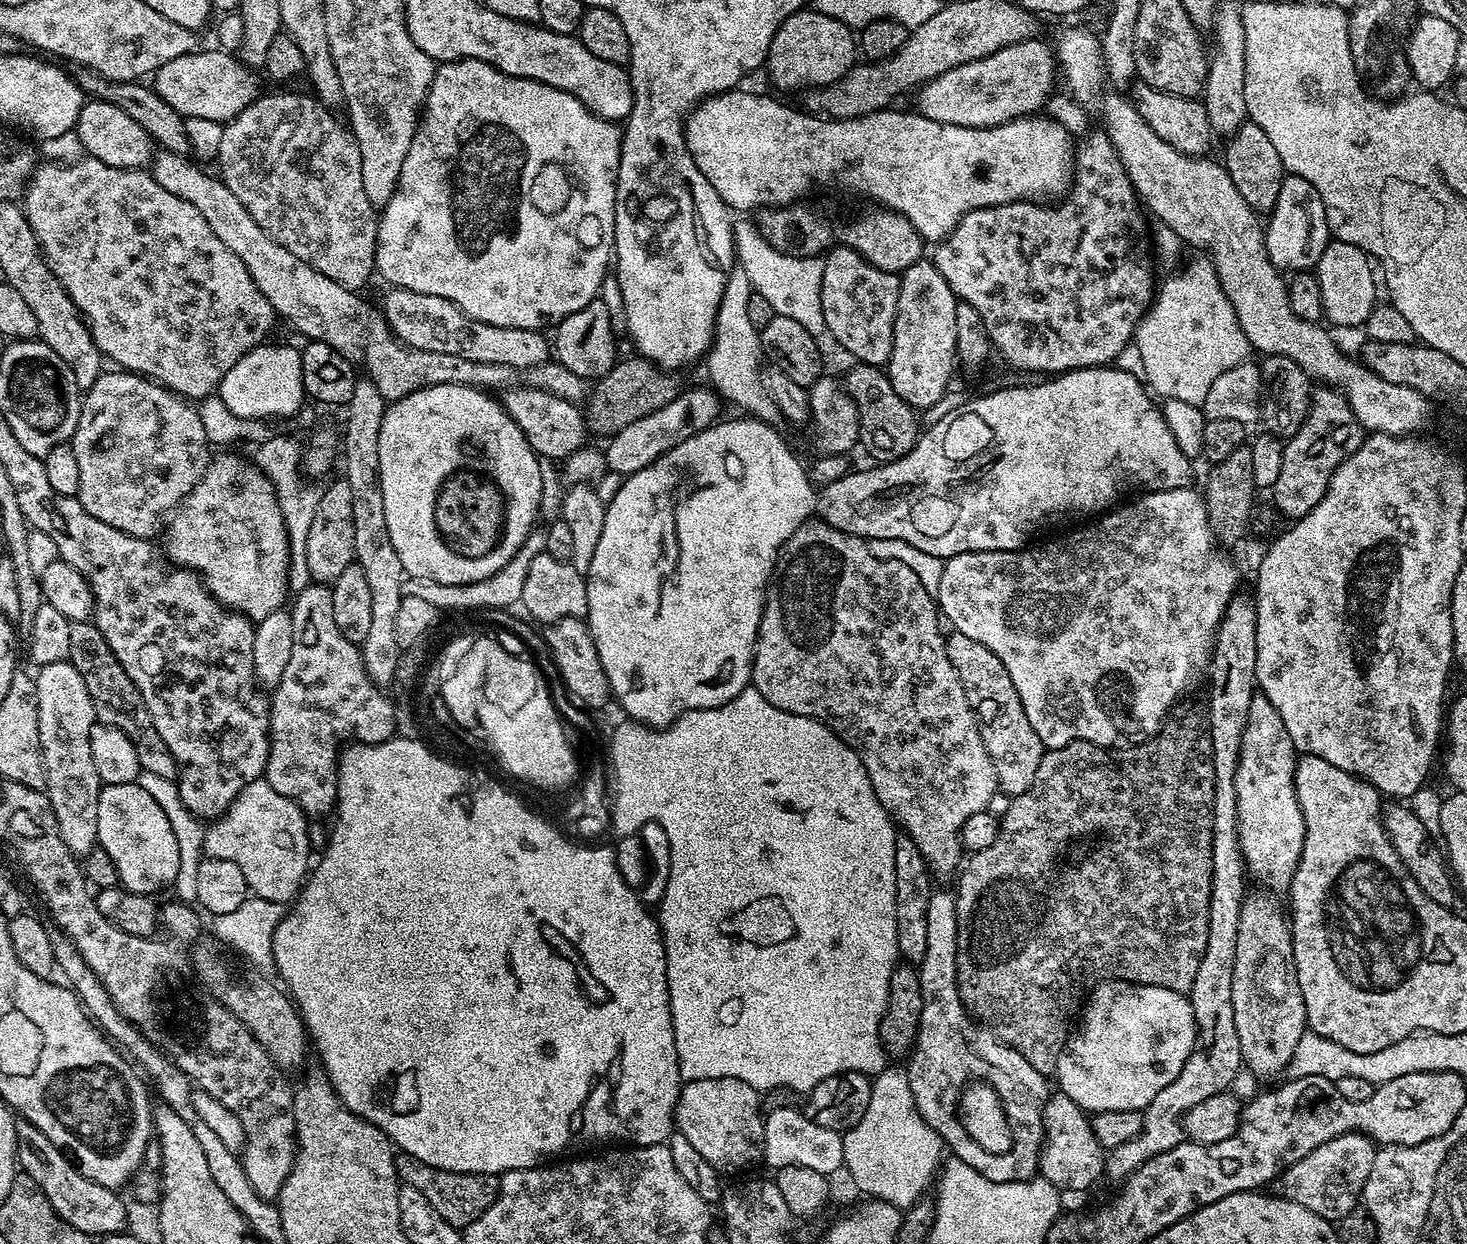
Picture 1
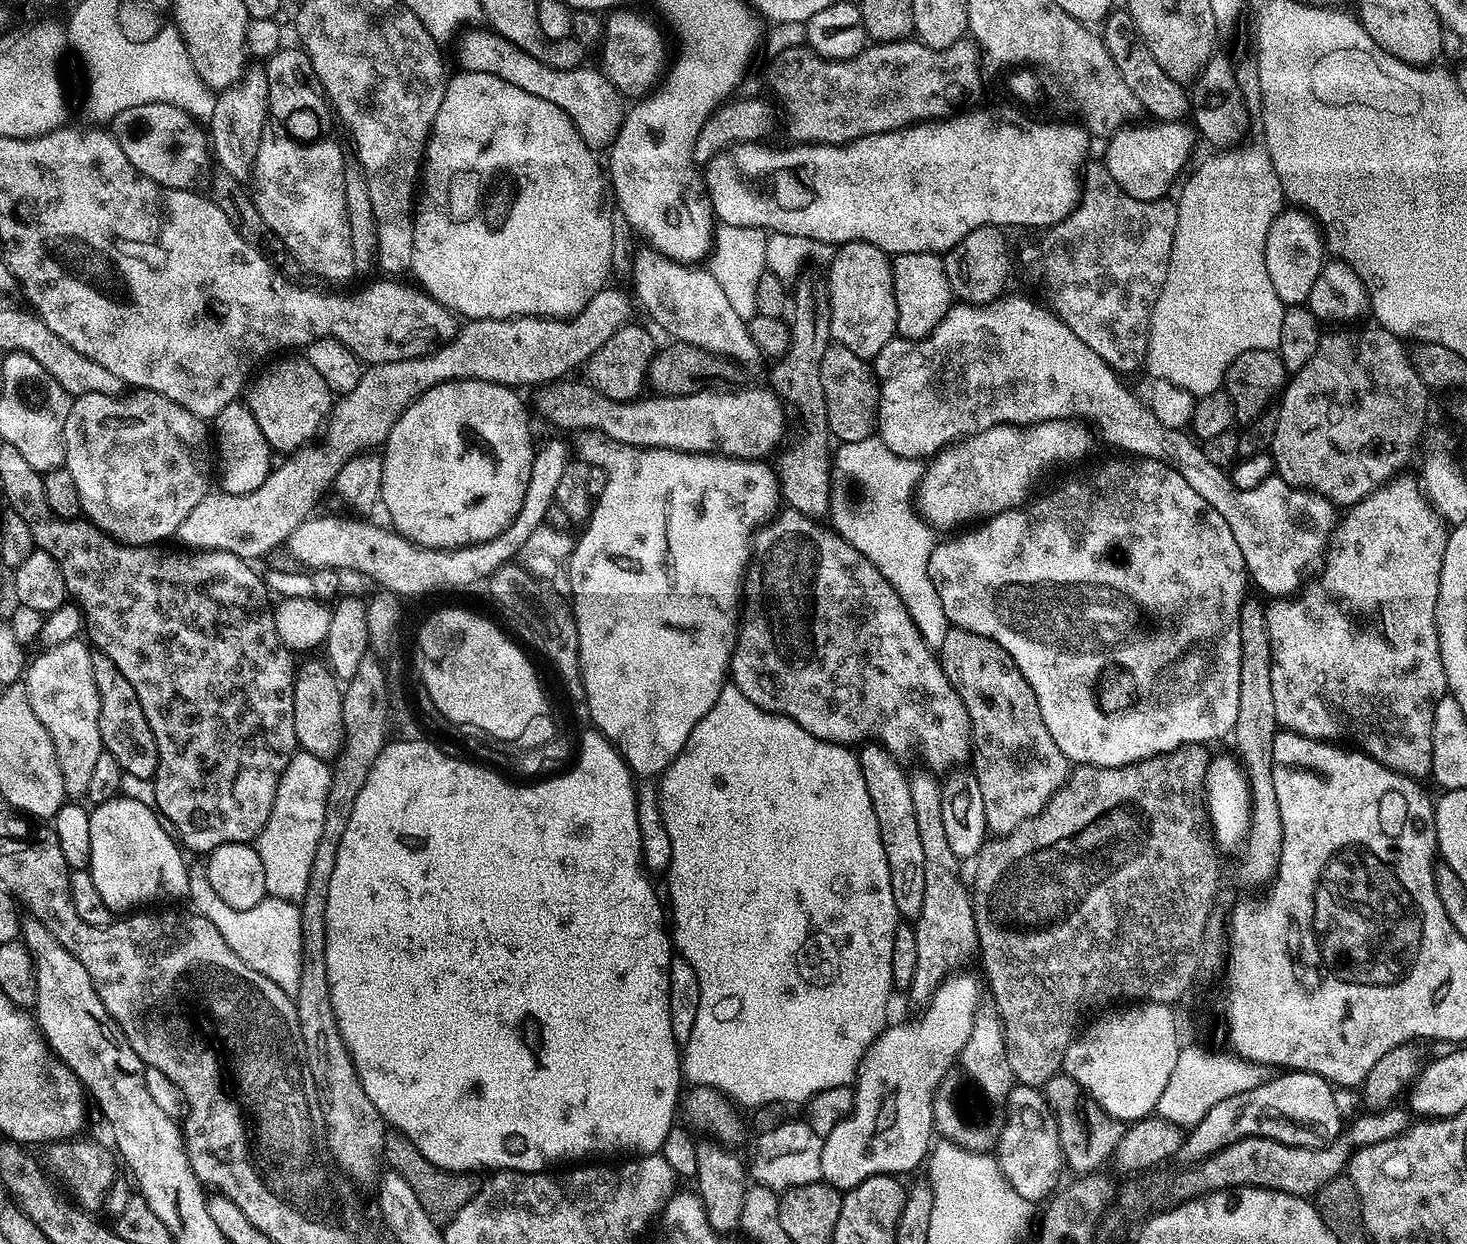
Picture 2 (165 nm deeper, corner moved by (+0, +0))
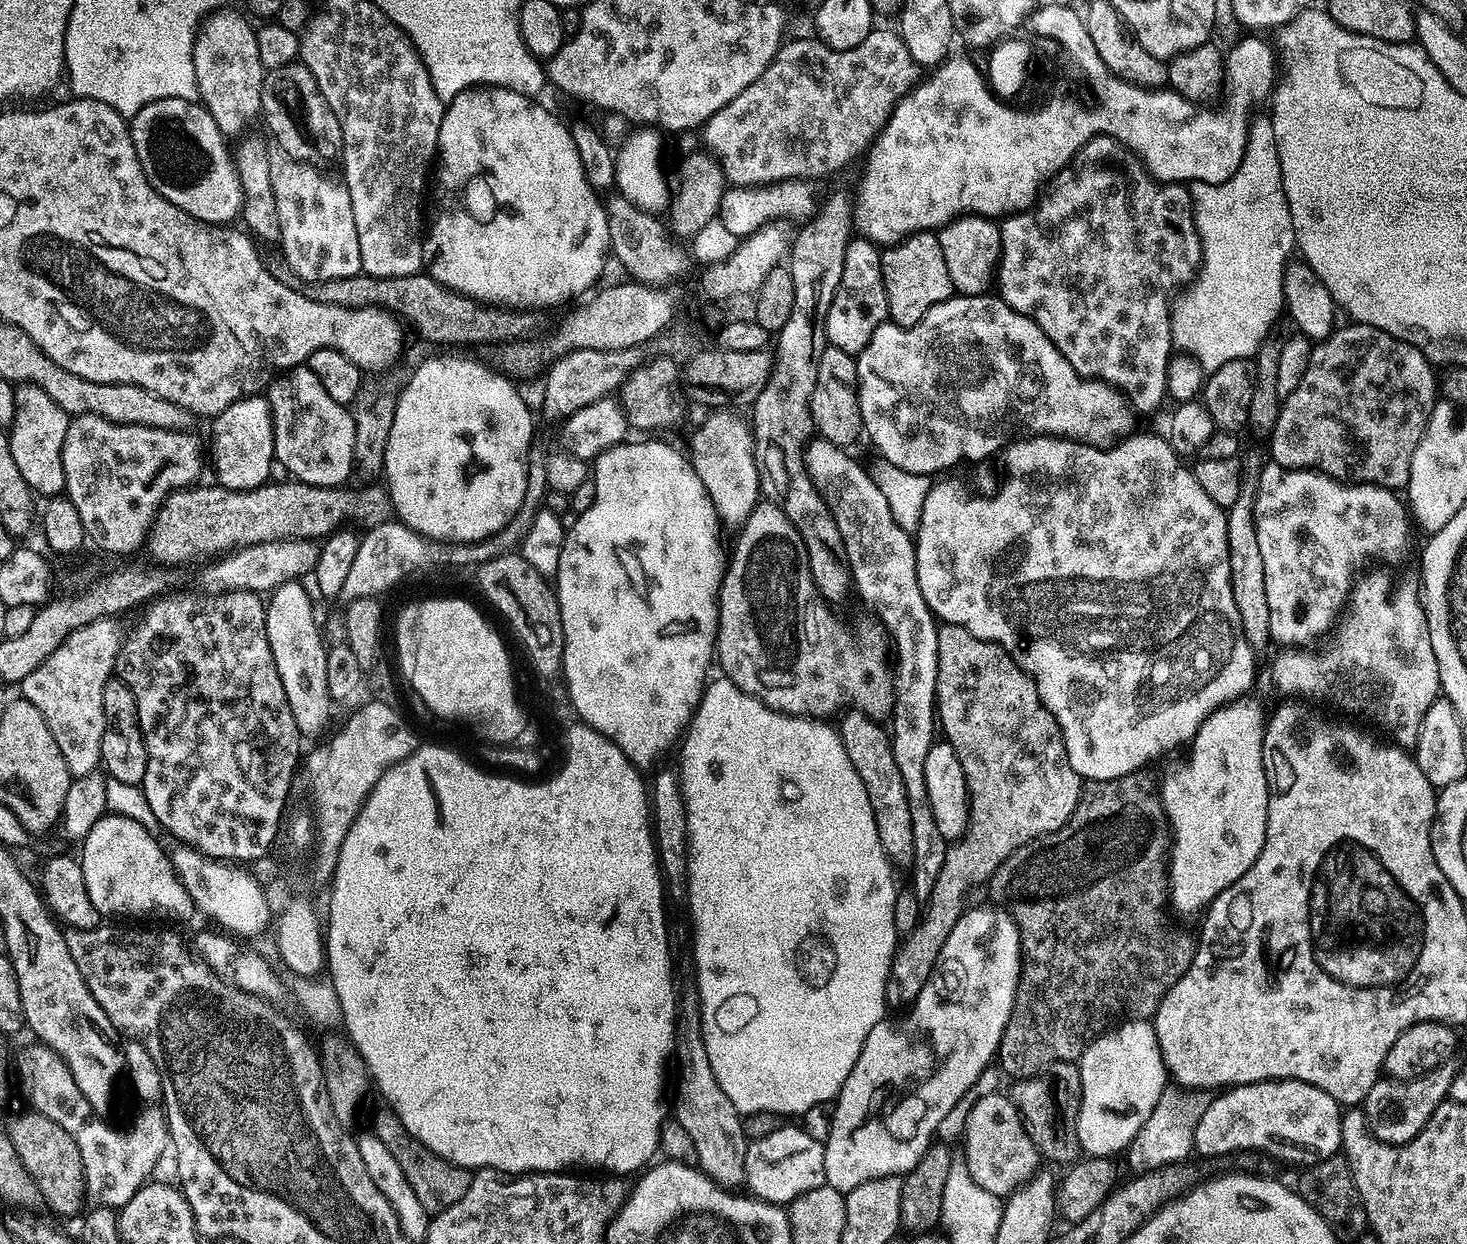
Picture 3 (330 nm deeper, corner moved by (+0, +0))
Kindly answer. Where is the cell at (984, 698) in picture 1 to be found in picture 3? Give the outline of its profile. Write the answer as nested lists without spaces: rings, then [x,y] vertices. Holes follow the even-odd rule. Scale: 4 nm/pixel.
[[[941,623],[936,633],[938,728],[943,739],[954,746],[954,754],[958,754],[958,762],[962,762],[962,770],[966,774],[968,825],[960,839],[949,843],[946,862],[942,862],[942,870],[938,870],[934,890],[930,890],[928,899],[923,901],[920,921],[896,945],[896,952],[892,956],[892,974],[886,982],[884,995],[885,1005],[889,1009],[900,1008],[896,1010],[907,1009],[916,1001],[918,994],[922,994],[922,986],[926,986],[938,962],[938,954],[942,954],[942,946],[946,946],[946,938],[950,938],[950,930],[954,930],[958,918],[962,918],[966,911],[968,895],[979,884],[987,885],[998,866],[1002,866],[1002,862],[1006,862],[1006,858],[1013,856],[1019,848],[1031,840],[1057,832],[1074,814],[1082,791],[1082,778],[1074,766],[1070,766],[1070,758],[1066,758],[1062,730],[1054,714],[1046,710],[1038,694],[1036,681],[1028,672],[1022,670],[1018,662],[1014,662],[1002,645],[978,638],[962,626]]]

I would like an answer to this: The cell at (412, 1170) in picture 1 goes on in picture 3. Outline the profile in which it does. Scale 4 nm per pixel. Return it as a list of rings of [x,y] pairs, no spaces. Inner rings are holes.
[[[381,1106],[373,1114],[370,1130],[390,1150],[390,1154],[394,1154],[398,1166],[402,1166],[402,1174],[406,1174],[410,1181],[410,1187],[414,1189],[418,1202],[422,1202],[422,1206],[430,1214],[454,1206],[454,1202],[458,1202],[458,1198],[462,1198],[462,1194],[470,1190],[472,1172],[457,1164],[451,1164],[446,1158],[434,1154],[434,1150],[430,1150],[425,1144],[418,1142],[418,1138],[411,1136],[406,1126],[402,1126],[398,1114],[391,1108]]]

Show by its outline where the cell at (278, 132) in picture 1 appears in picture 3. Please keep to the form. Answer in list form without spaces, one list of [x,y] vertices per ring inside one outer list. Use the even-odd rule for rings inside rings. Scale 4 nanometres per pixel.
[[[273,147],[268,157],[270,186],[274,186],[278,222],[282,222],[279,247],[294,274],[309,282],[361,275],[358,226],[354,226],[354,206],[350,206],[347,184],[323,176],[321,169],[290,158],[278,147]]]

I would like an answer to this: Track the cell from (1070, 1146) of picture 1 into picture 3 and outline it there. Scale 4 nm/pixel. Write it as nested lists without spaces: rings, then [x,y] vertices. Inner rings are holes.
[[[997,1090],[991,1092],[985,1097],[971,1101],[968,1117],[964,1120],[964,1157],[962,1163],[967,1168],[970,1178],[974,1178],[974,1182],[978,1186],[982,1186],[982,1190],[990,1190],[990,1194],[1007,1198],[1021,1188],[1023,1184],[1035,1175],[1038,1170],[1036,1163],[1041,1163],[1042,1157],[1036,1151],[1034,1142],[1030,1142],[1030,1134],[1026,1134],[1022,1118],[1018,1114],[1018,1110],[1014,1106],[1011,1095],[1005,1094],[1003,1091]]]

